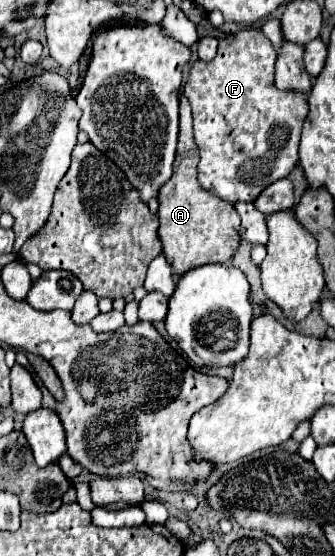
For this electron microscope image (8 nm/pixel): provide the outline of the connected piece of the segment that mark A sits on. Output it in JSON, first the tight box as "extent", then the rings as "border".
{"extent":[158,96,240,278],"border":[[[180,96],[180,136],[178,150],[174,160],[174,174],[162,186],[158,194],[158,220],[160,220],[160,242],[162,254],[172,266],[172,274],[176,278],[184,276],[188,270],[198,268],[202,264],[226,264],[240,246],[240,218],[232,204],[224,204],[216,196],[210,196],[198,188],[196,180],[198,166],[198,148],[192,136],[192,114],[190,104],[184,96]]]}

